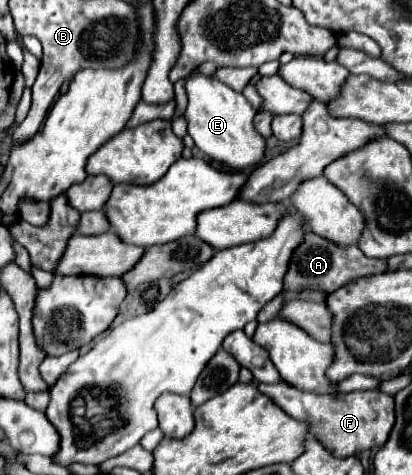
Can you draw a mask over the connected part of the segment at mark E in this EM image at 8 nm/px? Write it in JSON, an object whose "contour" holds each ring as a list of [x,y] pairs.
{"contour":[[[205,75],[189,77],[187,79],[187,123],[189,123],[189,135],[193,137],[195,145],[213,161],[233,169],[233,171],[247,171],[261,163],[265,157],[267,141],[265,137],[255,129],[253,119],[257,111],[251,107],[251,103],[243,97],[243,93],[237,93],[229,89],[225,83],[215,81]]]}

